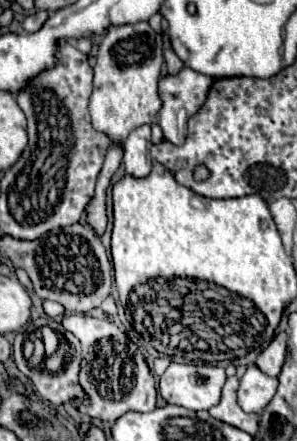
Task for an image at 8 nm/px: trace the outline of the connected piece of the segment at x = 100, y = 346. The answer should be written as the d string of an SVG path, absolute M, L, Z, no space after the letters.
M63 314L61 324L65 330L75 334L83 346L83 362L79 382L83 390L89 394L89 406L77 406L79 412L105 420L115 422L119 416L127 412L149 412L155 408L157 388L155 378L139 352L139 348L121 332L115 324L91 316L81 314Z

